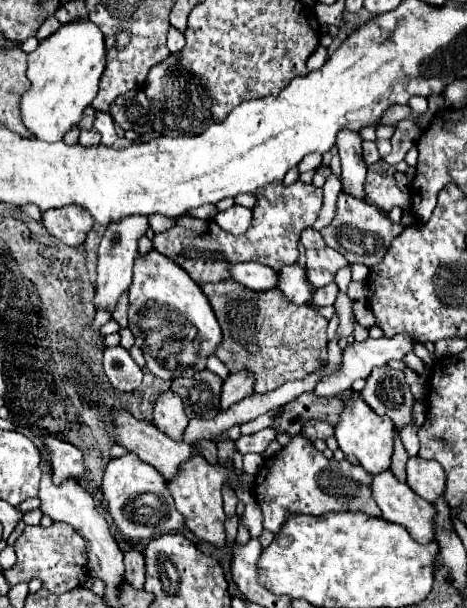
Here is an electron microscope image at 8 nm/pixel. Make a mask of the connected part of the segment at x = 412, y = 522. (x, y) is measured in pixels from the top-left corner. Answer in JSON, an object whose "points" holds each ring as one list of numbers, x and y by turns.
{"points":[[391,469,381,471,379,475,371,475,371,477,373,477,371,493,373,493,373,499,375,499,375,503,379,505,379,509,383,513,381,515,383,519,407,527,411,537,419,543,429,543,429,541,437,539,435,531,433,531,433,525,431,525,431,517,435,515,433,503,427,503,423,497,415,495,415,491,411,491,411,487,407,487,405,481,397,481,395,475,391,475]]}

